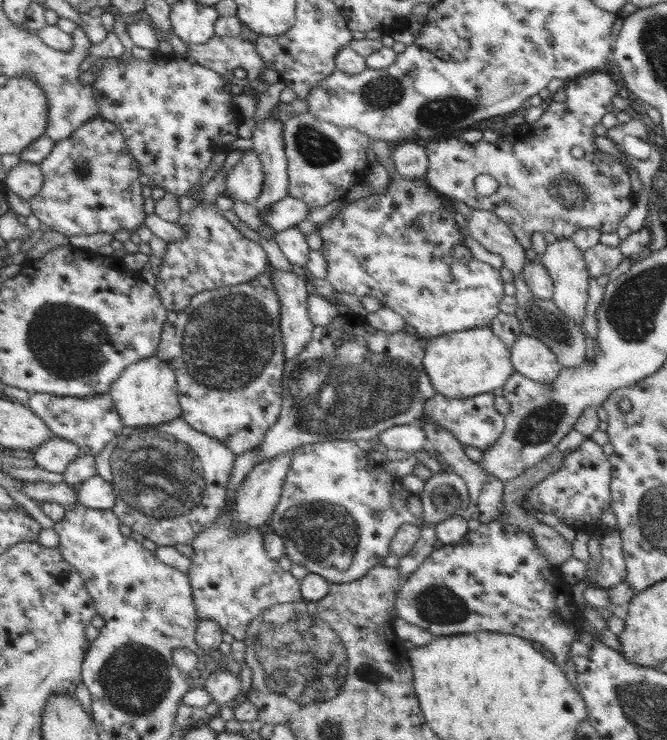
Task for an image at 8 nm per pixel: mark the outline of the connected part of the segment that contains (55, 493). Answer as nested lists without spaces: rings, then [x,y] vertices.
[[[63,480],[59,484],[51,482],[29,482],[22,481],[19,490],[34,502],[56,503],[64,507],[71,506],[78,502],[78,494]]]

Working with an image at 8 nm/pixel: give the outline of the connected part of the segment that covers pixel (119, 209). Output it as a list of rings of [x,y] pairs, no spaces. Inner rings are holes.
[[[102,116],[84,122],[69,138],[57,142],[49,157],[39,166],[44,174],[44,185],[41,192],[30,198],[31,213],[51,230],[69,236],[78,234],[99,234],[108,232],[112,235],[119,230],[133,232],[146,222],[145,198],[143,198],[143,184],[139,182],[141,166],[138,159],[130,151],[123,134],[114,122]]]

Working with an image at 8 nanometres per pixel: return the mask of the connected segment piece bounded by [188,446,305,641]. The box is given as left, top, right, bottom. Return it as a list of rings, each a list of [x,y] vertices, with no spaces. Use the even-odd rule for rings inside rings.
[[[259,447],[247,450],[243,455],[235,460],[231,480],[227,485],[228,509],[224,512],[215,523],[208,526],[203,532],[198,534],[196,541],[191,544],[194,554],[191,557],[191,570],[188,575],[194,589],[194,601],[198,610],[199,621],[214,620],[219,626],[231,634],[236,640],[245,641],[251,622],[255,617],[263,614],[272,606],[280,604],[289,604],[295,601],[303,601],[302,581],[295,578],[289,571],[283,570],[266,551],[266,542],[264,534],[267,528],[240,528],[238,522],[234,520],[234,515],[230,514],[230,509],[235,501],[238,501],[238,490],[242,488],[243,481],[252,473],[252,470],[259,463]]]

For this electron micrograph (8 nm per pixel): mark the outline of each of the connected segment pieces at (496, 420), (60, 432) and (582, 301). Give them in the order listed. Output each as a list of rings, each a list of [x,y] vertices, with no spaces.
[[[437,393],[426,402],[424,416],[430,416],[437,425],[447,428],[463,445],[485,452],[501,438],[506,428],[505,415],[497,410],[495,399],[492,393],[476,394],[463,400]]]
[[[37,392],[31,393],[26,403],[37,416],[44,420],[56,436],[79,445],[79,450],[84,455],[96,457],[127,428],[110,393],[93,397],[63,397]]]
[[[559,239],[552,242],[547,250],[539,255],[541,261],[550,272],[554,280],[555,294],[553,300],[556,305],[569,317],[572,318],[586,334],[584,330],[586,322],[586,306],[590,299],[590,270],[587,268],[587,261],[584,250],[581,250],[571,239]]]

